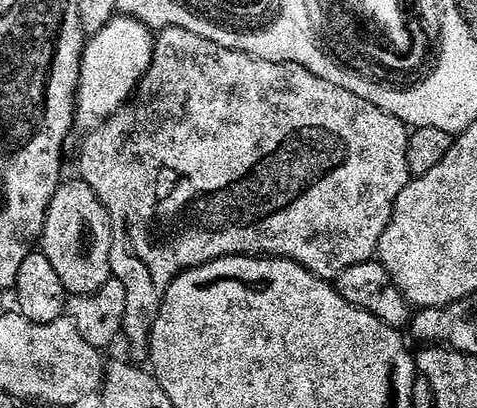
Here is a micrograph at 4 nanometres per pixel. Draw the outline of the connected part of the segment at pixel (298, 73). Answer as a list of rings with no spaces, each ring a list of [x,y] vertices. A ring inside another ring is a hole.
[[[170,25],[158,30],[154,34],[154,39],[155,47],[151,52],[151,66],[145,71],[145,75],[139,80],[139,84],[135,86],[134,93],[123,102],[122,107],[117,111],[113,111],[113,115],[106,117],[96,129],[90,130],[84,136],[87,138],[84,139],[83,147],[79,151],[78,176],[86,185],[93,187],[97,199],[101,199],[101,203],[111,220],[109,267],[111,268],[111,276],[119,280],[121,287],[125,287],[125,315],[123,316],[121,337],[122,340],[127,340],[127,345],[131,348],[131,353],[129,353],[130,360],[136,363],[143,363],[148,360],[147,344],[149,343],[149,335],[153,327],[153,319],[157,319],[157,311],[163,306],[163,292],[167,290],[171,280],[179,273],[184,273],[187,269],[209,263],[218,257],[228,257],[234,253],[246,253],[248,257],[260,255],[265,257],[287,257],[290,261],[296,261],[299,265],[305,266],[313,275],[324,279],[333,279],[338,273],[345,271],[345,267],[353,267],[353,263],[369,261],[376,256],[379,240],[381,239],[381,231],[385,231],[385,227],[389,223],[391,212],[393,211],[393,203],[397,199],[397,195],[401,195],[401,191],[407,186],[407,182],[413,176],[409,171],[409,163],[406,159],[408,126],[398,121],[393,115],[389,115],[389,111],[369,103],[369,99],[361,99],[361,95],[353,95],[353,91],[345,91],[345,87],[337,87],[337,83],[329,83],[329,79],[321,79],[317,75],[313,75],[313,71],[309,71],[292,61],[270,61],[269,59],[254,57],[245,51],[237,51],[236,49],[225,47],[213,39],[205,39],[205,35],[197,35],[197,31],[185,31],[185,27],[173,27]]]

